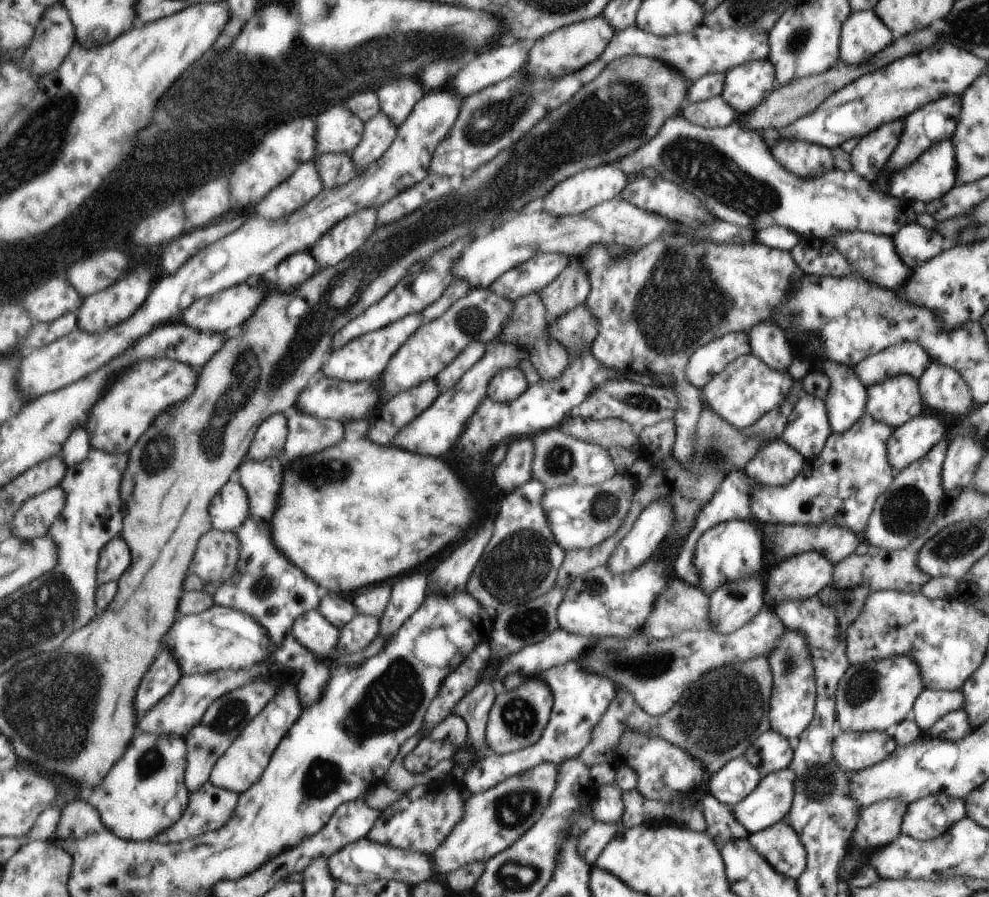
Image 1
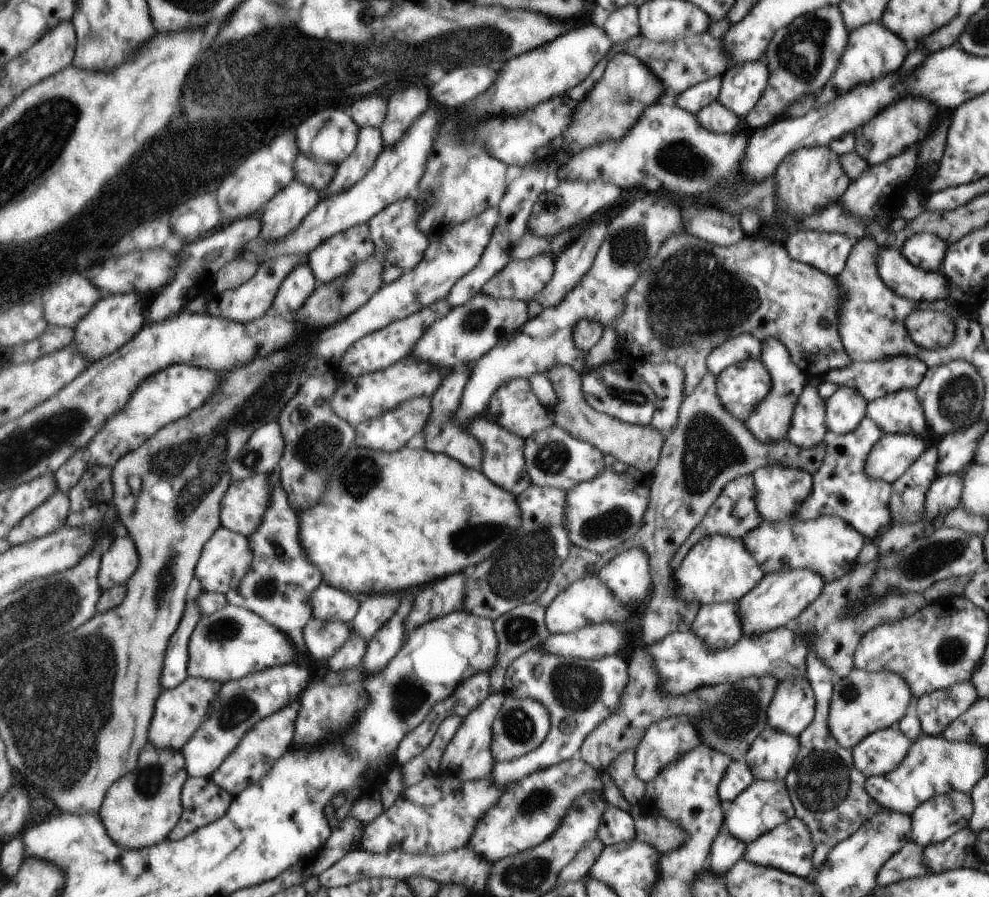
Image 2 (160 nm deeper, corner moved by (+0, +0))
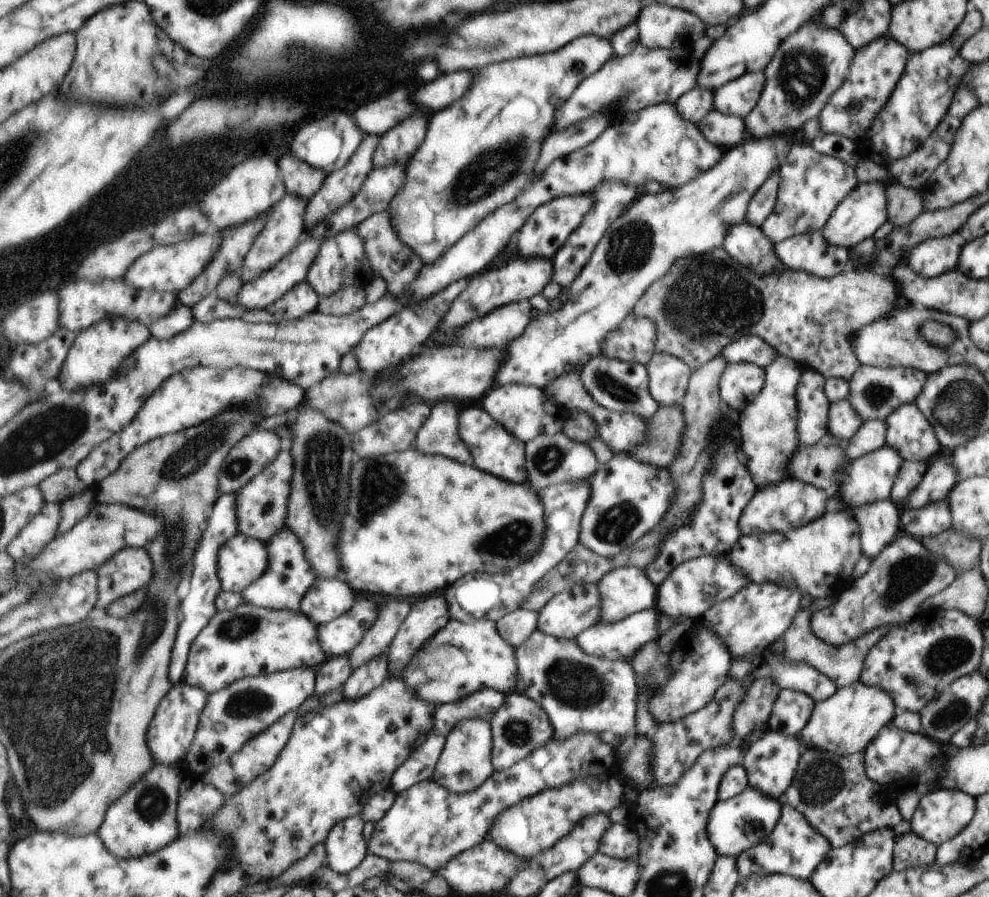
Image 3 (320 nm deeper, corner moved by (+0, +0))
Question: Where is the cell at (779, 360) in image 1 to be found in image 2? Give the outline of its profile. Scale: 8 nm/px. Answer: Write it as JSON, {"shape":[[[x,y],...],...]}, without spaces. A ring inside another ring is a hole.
{"shape":[[[765,339],[761,341],[762,350],[759,360],[771,374],[771,390],[767,396],[761,399],[759,406],[743,421],[747,429],[758,441],[762,443],[776,443],[783,441],[788,436],[788,428],[791,424],[792,412],[799,400],[800,392],[804,388],[807,379],[799,366],[791,359],[791,354],[777,339]]]}

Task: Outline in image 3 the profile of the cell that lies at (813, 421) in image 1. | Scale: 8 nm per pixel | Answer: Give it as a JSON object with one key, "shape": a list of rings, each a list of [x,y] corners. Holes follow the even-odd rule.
{"shape":[[[811,369],[800,374],[796,388],[796,435],[800,446],[814,445],[828,429],[824,376]]]}

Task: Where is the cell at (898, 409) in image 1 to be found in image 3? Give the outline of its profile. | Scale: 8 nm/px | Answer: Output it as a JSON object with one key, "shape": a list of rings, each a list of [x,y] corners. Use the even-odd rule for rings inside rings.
{"shape":[[[914,403],[902,404],[885,420],[887,446],[896,449],[902,460],[927,463],[942,452],[931,425]]]}

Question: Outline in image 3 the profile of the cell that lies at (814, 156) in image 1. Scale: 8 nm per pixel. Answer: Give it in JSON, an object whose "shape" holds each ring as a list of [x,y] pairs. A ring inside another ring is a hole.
{"shape":[[[793,144],[779,164],[779,183],[771,214],[761,223],[761,232],[772,242],[820,231],[832,212],[857,184],[855,168],[844,161],[818,153],[810,144]]]}

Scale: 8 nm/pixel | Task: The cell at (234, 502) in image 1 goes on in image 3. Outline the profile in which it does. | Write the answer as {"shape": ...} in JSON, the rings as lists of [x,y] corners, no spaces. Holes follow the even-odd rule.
{"shape":[[[286,444],[274,462],[236,494],[240,533],[262,540],[267,544],[284,530],[288,522],[288,506],[292,496],[295,472],[296,460],[290,446]]]}

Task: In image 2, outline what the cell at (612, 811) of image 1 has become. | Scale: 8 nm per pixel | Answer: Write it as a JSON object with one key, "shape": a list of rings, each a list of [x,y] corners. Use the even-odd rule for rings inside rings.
{"shape":[[[606,804],[597,827],[597,839],[604,846],[631,842],[634,838],[634,822],[629,814]]]}

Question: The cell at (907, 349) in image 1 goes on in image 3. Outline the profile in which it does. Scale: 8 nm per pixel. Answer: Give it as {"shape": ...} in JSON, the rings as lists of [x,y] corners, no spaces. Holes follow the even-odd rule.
{"shape":[[[860,365],[848,380],[848,397],[850,407],[863,421],[884,421],[887,416],[902,404],[913,403],[927,382],[927,374],[915,369],[883,368]]]}

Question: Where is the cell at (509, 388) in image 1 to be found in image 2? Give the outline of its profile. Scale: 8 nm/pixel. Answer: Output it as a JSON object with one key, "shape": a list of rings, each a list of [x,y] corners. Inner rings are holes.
{"shape":[[[513,379],[493,395],[488,406],[493,418],[527,440],[556,424],[556,416],[533,392],[529,379]]]}

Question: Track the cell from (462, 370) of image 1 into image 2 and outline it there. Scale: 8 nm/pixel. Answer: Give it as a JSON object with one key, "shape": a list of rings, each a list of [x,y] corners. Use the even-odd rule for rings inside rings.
{"shape":[[[472,364],[456,366],[449,372],[448,376],[446,375],[443,384],[432,398],[433,412],[424,430],[427,450],[445,452],[445,454],[453,456],[455,460],[461,460],[461,464],[465,464],[467,468],[481,470],[481,466],[483,466],[483,446],[467,432],[467,427],[462,426],[455,418],[455,414],[461,408],[464,390],[468,386],[469,377],[472,375],[471,368]]]}

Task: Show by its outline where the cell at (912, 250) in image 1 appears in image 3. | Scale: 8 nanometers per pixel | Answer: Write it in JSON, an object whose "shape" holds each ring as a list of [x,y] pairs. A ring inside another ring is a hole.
{"shape":[[[951,237],[924,240],[909,255],[907,266],[923,278],[933,278],[956,270],[961,247]]]}

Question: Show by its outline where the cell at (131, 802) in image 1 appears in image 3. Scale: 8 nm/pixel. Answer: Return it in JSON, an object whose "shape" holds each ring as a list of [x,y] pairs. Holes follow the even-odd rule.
{"shape":[[[155,763],[135,787],[113,803],[97,832],[108,851],[120,859],[136,859],[159,852],[179,839],[178,803],[184,778],[177,766]]]}

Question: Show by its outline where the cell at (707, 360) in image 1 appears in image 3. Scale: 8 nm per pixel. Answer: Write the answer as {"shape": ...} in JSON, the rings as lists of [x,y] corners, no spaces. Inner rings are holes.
{"shape":[[[755,335],[742,336],[720,352],[722,359],[727,363],[751,363],[759,368],[771,365],[777,354],[772,345]]]}

